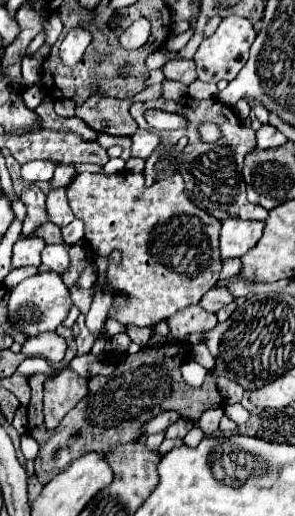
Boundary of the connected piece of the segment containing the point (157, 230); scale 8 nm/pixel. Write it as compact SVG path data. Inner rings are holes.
M119 172L119 174L77 174L77 178L67 188L69 206L85 224L85 240L93 254L105 256L109 266L105 270L107 288L111 294L121 294L125 302L115 308L111 304L109 318L121 324L135 324L135 326L155 326L157 322L169 318L177 310L183 310L191 304L197 304L201 296L215 286L221 272L221 256L219 256L219 228L221 222L209 216L207 212L199 210L187 196L185 196L183 176L173 172L171 176L155 182L151 188L143 184L143 174L133 172ZM111 252L121 252L121 262L115 264L111 260Z

